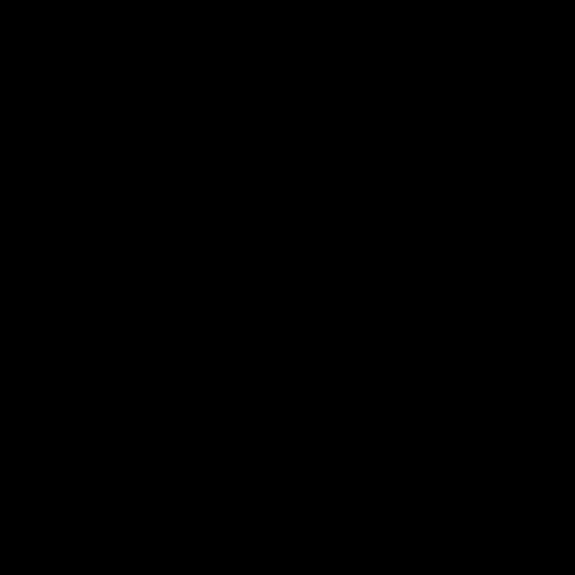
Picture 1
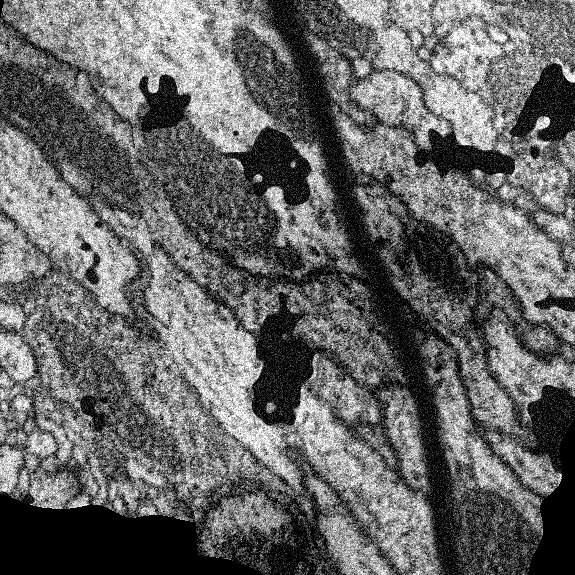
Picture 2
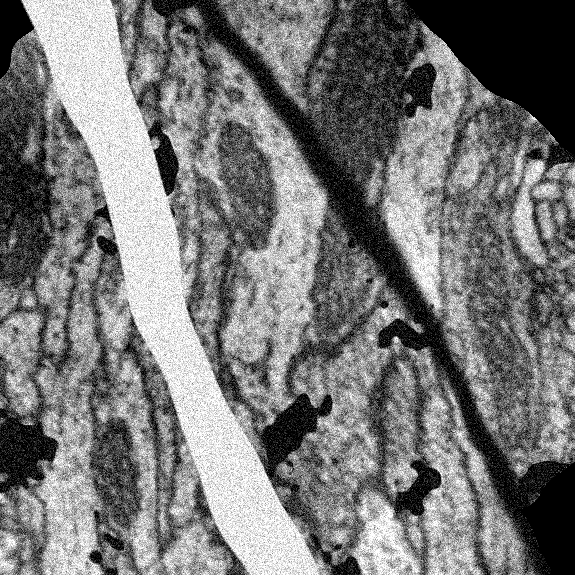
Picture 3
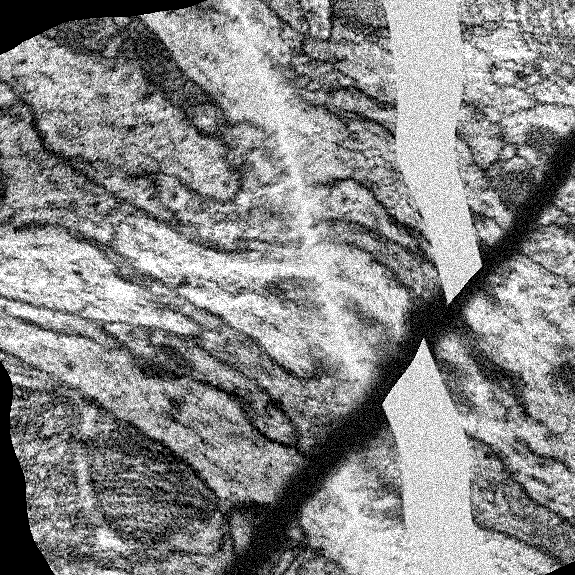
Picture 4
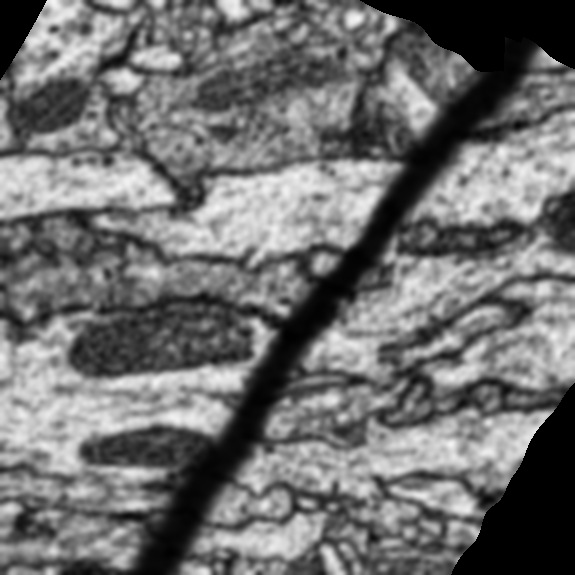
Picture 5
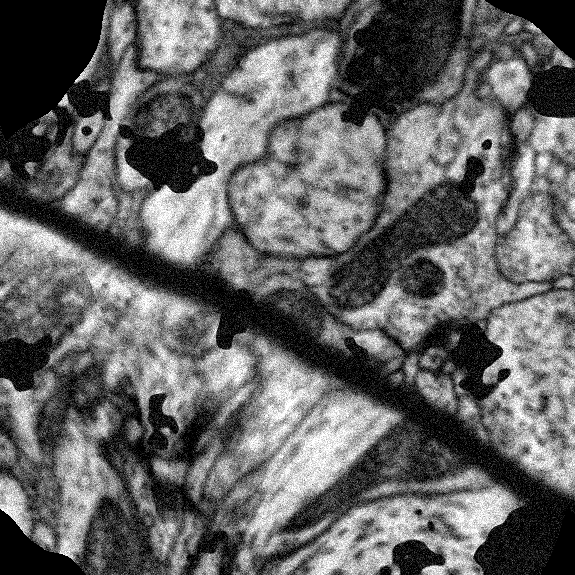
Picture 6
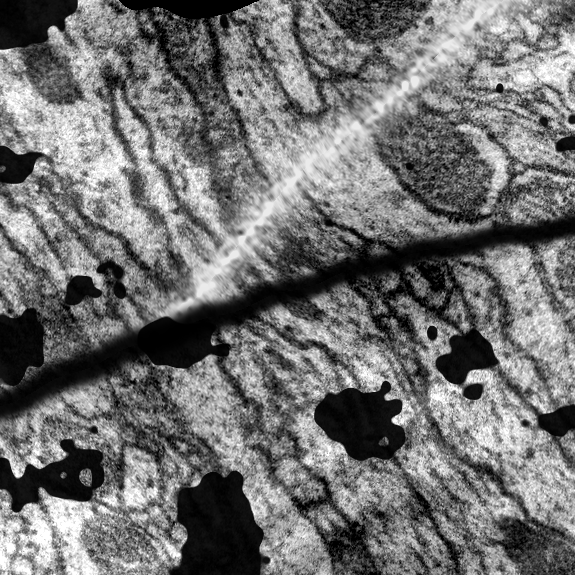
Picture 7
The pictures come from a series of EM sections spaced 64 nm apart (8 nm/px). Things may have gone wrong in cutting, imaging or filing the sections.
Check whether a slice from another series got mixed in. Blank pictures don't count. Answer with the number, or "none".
6

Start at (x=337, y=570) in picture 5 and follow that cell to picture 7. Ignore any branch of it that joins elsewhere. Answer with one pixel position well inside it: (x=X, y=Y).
(x=143, y=473)

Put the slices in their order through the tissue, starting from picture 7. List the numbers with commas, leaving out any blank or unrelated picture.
7, 4, 5, 2, 3

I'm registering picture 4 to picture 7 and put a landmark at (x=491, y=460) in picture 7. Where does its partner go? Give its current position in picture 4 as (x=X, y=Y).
(x=24, y=245)

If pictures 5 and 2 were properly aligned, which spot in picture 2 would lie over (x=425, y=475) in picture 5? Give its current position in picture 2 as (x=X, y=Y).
(x=542, y=242)

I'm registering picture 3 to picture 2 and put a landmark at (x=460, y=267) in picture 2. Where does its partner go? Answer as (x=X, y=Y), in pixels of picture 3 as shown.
(x=111, y=493)

